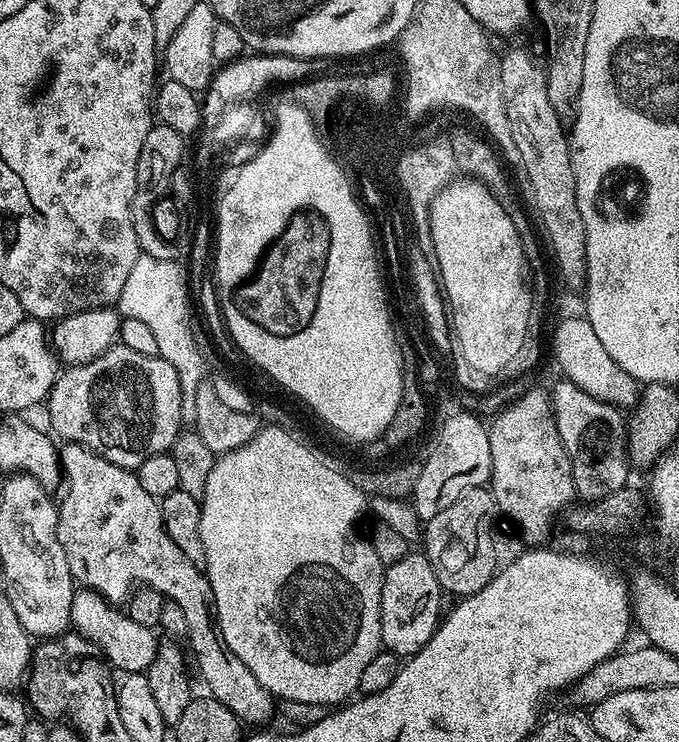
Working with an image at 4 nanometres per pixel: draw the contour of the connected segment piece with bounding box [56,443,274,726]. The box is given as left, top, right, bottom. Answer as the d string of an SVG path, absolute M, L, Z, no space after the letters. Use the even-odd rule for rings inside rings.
M65 443L63 447L59 449L59 453L65 492L64 497L59 497L58 500L60 517L56 533L64 547L73 581L87 591L98 593L113 606L123 605L137 586L153 588L155 592L163 594L186 614L186 640L187 643L192 643L200 676L208 683L207 691L210 695L222 702L222 706L226 706L226 710L230 710L245 725L267 725L264 723L274 716L274 698L261 686L258 678L254 678L254 674L246 670L246 662L242 662L242 658L238 658L238 654L234 654L234 650L230 650L230 646L226 646L220 636L208 577L201 568L194 566L194 562L190 562L190 558L186 558L186 554L182 554L182 550L178 550L178 546L174 546L174 538L166 534L160 501L146 494L146 489L142 482L138 482L133 469L114 466L114 462L106 462L106 458L80 444Z

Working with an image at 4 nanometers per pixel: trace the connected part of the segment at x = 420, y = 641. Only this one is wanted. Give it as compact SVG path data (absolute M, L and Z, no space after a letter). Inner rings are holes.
M409 551L398 562L387 565L382 582L382 606L380 607L380 643L396 656L407 658L430 642L436 625L442 619L440 612L442 589L436 572L427 556L419 551Z

